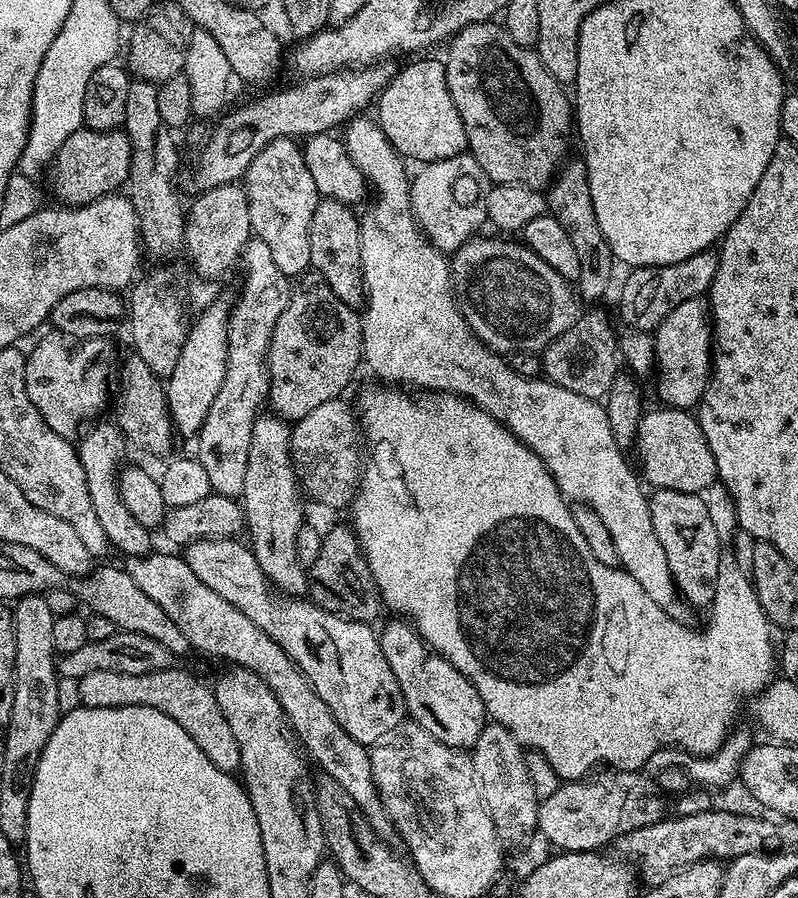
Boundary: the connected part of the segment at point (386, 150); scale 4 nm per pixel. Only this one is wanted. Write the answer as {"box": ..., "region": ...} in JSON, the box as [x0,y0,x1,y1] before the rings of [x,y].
{"box":[342,114,688,621],"region":[[[364,114],[348,121],[342,132],[342,141],[348,157],[364,175],[370,189],[370,200],[372,196],[372,205],[365,212],[359,213],[360,253],[366,293],[366,307],[362,312],[363,363],[369,364],[374,375],[381,376],[384,379],[381,381],[392,386],[424,388],[420,390],[450,392],[453,396],[463,396],[509,428],[550,470],[565,500],[580,500],[576,502],[583,502],[595,510],[610,534],[614,550],[618,550],[619,567],[628,572],[630,578],[634,578],[634,582],[638,582],[638,586],[646,590],[646,594],[650,594],[650,602],[654,602],[672,619],[687,621],[688,608],[683,604],[685,601],[681,593],[676,591],[676,583],[666,562],[666,552],[662,550],[662,544],[654,534],[654,524],[650,522],[649,497],[646,492],[644,496],[645,485],[636,472],[632,473],[632,468],[624,457],[627,456],[625,449],[618,446],[610,430],[605,405],[576,394],[573,390],[564,389],[547,378],[520,376],[508,365],[507,359],[501,353],[487,348],[476,337],[456,304],[449,257],[424,237],[412,216],[412,203],[408,193],[410,172],[404,169],[405,161],[400,153],[392,147],[379,123],[375,119],[367,120]]]}

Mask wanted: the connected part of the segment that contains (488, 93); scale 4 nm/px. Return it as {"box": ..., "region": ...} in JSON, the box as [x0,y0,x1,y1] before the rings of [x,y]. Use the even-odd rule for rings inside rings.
{"box":[443,22,574,189],"region":[[[496,22],[467,24],[462,31],[457,32],[455,36],[447,41],[446,47],[448,47],[448,56],[445,55],[443,61],[446,70],[446,82],[450,86],[450,98],[454,98],[454,106],[458,106],[458,114],[462,118],[462,126],[468,139],[467,151],[476,159],[478,166],[482,166],[482,170],[488,175],[493,184],[521,184],[522,186],[538,189],[543,189],[551,184],[552,177],[556,175],[560,165],[564,163],[569,155],[568,135],[573,135],[574,132],[574,104],[569,93],[568,96],[564,93],[567,92],[565,85],[558,83],[548,73],[546,66],[542,66],[540,56],[533,49],[518,46],[518,42],[514,42],[514,38],[510,38],[508,31]]]}

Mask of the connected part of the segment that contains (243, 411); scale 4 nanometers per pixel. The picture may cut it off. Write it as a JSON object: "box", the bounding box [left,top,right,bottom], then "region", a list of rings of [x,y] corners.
{"box":[194,238,292,497],"region":[[[255,238],[249,240],[244,248],[242,268],[244,264],[244,281],[240,284],[240,297],[235,297],[231,312],[228,313],[228,353],[226,354],[226,378],[222,378],[222,390],[218,390],[218,398],[214,398],[214,406],[210,406],[210,414],[202,422],[200,431],[194,437],[196,443],[195,459],[199,460],[202,470],[206,470],[206,478],[210,478],[212,492],[218,496],[243,497],[246,486],[246,461],[250,458],[250,434],[254,430],[254,422],[261,411],[260,403],[265,403],[268,394],[268,347],[274,334],[274,326],[278,322],[282,310],[286,310],[286,302],[290,298],[292,288],[289,277],[278,270],[270,246]]]}

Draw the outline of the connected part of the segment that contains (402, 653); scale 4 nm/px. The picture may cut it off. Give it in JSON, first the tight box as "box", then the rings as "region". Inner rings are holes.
{"box":[378,619,486,750],"region":[[[392,619],[396,620],[379,629],[378,635],[382,654],[386,654],[386,662],[390,662],[394,678],[398,678],[407,715],[415,724],[422,726],[422,730],[430,730],[438,742],[471,750],[486,723],[484,703],[478,690],[470,678],[458,671],[445,656],[432,651],[407,619]]]}

